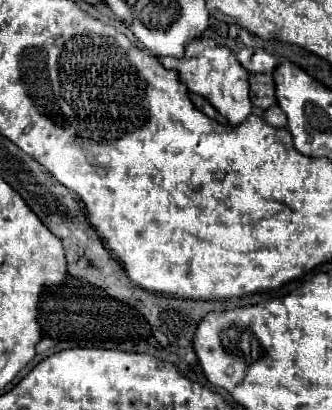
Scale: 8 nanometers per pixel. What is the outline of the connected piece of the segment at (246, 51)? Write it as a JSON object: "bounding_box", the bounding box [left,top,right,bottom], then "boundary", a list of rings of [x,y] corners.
{"bounding_box":[235,46,277,74],"boundary":[[[243,46],[239,52],[235,52],[235,56],[241,62],[241,66],[251,74],[257,74],[257,72],[271,74],[277,66],[275,56],[267,54],[265,50],[257,50],[257,48],[249,48],[249,46]]]}

